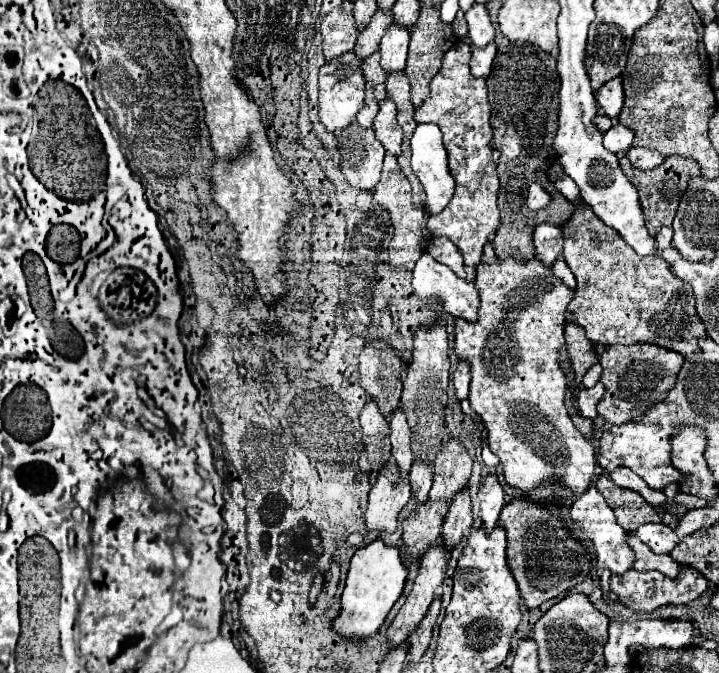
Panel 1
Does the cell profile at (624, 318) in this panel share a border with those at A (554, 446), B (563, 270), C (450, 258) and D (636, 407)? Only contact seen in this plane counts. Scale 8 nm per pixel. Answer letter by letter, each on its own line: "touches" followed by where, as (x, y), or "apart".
A: touches (568, 304)
B: touches (570, 270)
C: apart
D: touches (648, 343)

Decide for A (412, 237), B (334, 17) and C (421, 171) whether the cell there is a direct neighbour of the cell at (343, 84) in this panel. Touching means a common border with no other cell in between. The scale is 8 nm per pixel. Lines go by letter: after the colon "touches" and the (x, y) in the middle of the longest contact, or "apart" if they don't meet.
A: apart
B: touches (340, 55)
C: apart

